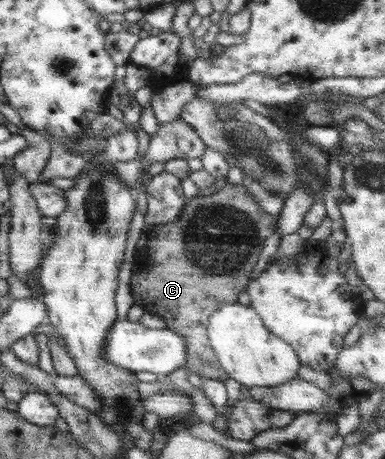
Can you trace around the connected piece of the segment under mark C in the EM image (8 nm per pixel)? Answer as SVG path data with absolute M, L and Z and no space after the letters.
M227 182L222 190L214 191L210 196L198 194L194 198L186 199L185 206L175 222L156 225L147 230L143 244L150 248L150 254L146 258L148 266L133 267L136 276L136 280L130 279L133 304L141 306L144 313L161 317L167 330L172 330L184 338L188 352L184 367L188 372L198 374L203 379L220 382L229 378L229 374L222 368L215 352L209 346L208 320L216 309L238 300L240 293L251 281L251 272L266 244L266 239L274 234L276 226L277 216L264 212L243 186Z

